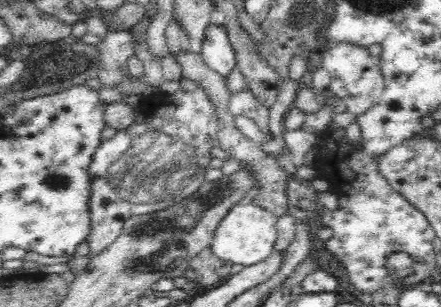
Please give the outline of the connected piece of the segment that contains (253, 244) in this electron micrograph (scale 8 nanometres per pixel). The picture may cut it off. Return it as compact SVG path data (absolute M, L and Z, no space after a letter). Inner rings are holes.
M253 203L236 204L234 208L230 208L230 212L215 228L210 248L220 260L227 264L242 264L242 266L247 267L262 262L270 256L277 241L278 220L274 214Z

